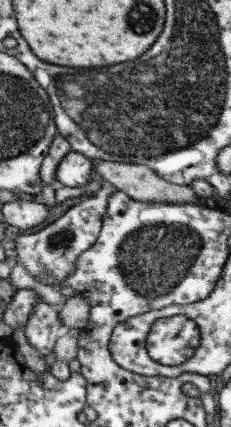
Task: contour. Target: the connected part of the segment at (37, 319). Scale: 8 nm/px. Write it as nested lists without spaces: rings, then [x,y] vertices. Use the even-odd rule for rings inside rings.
[[[40,299],[26,327],[29,343],[44,357],[53,351],[56,340],[64,331],[59,311],[59,307],[48,305]]]

